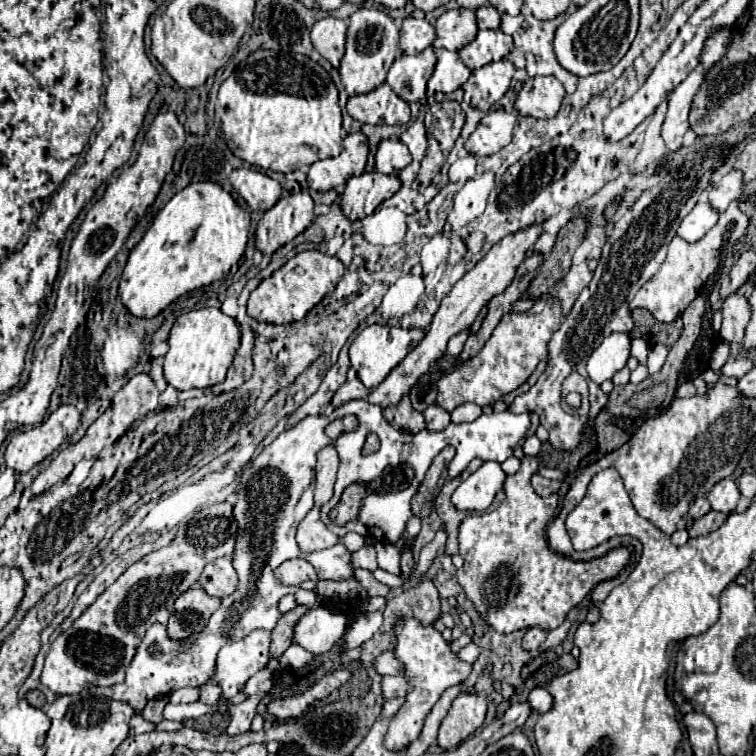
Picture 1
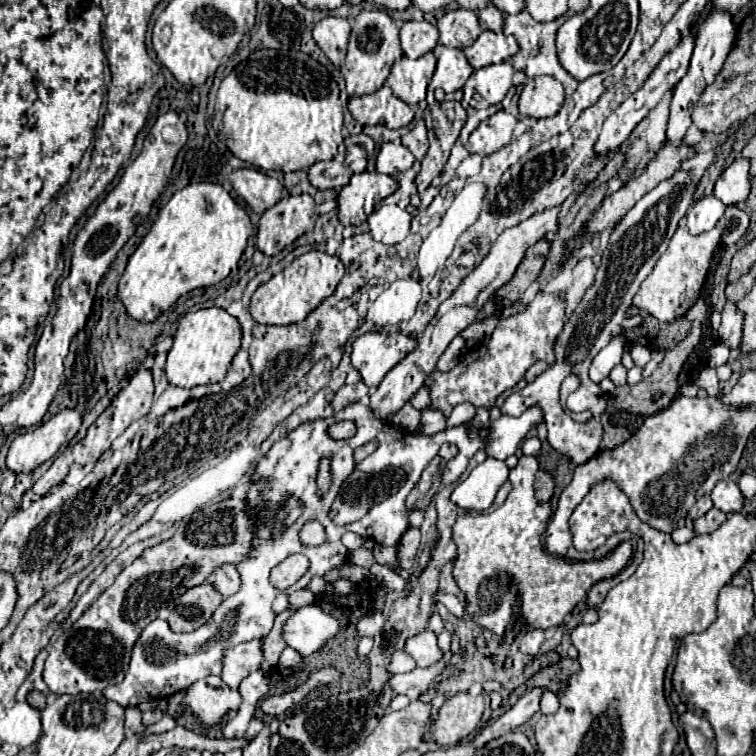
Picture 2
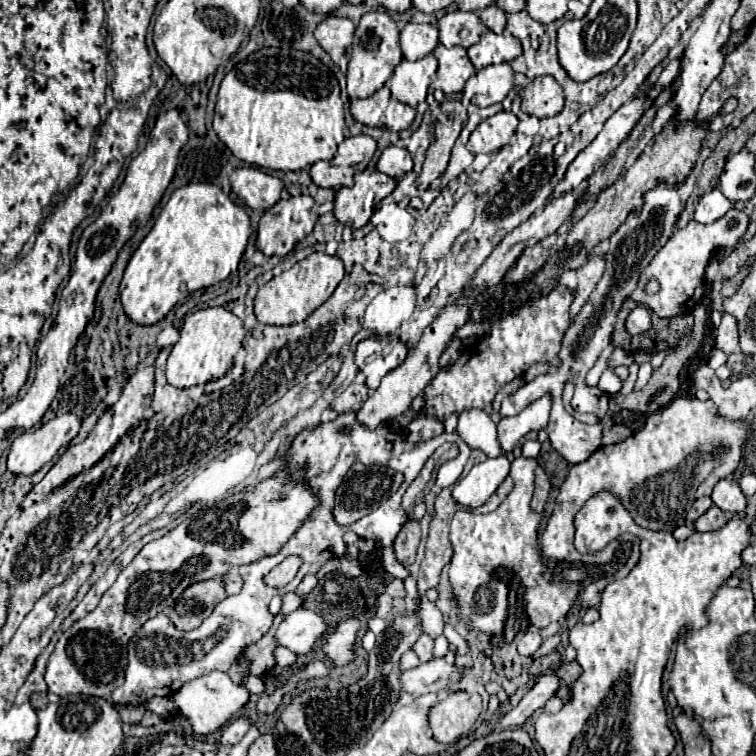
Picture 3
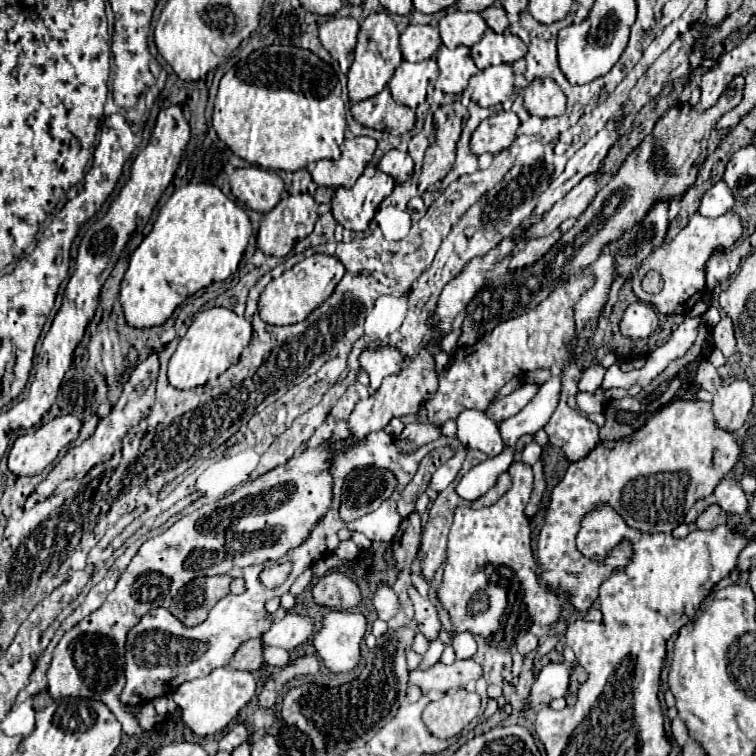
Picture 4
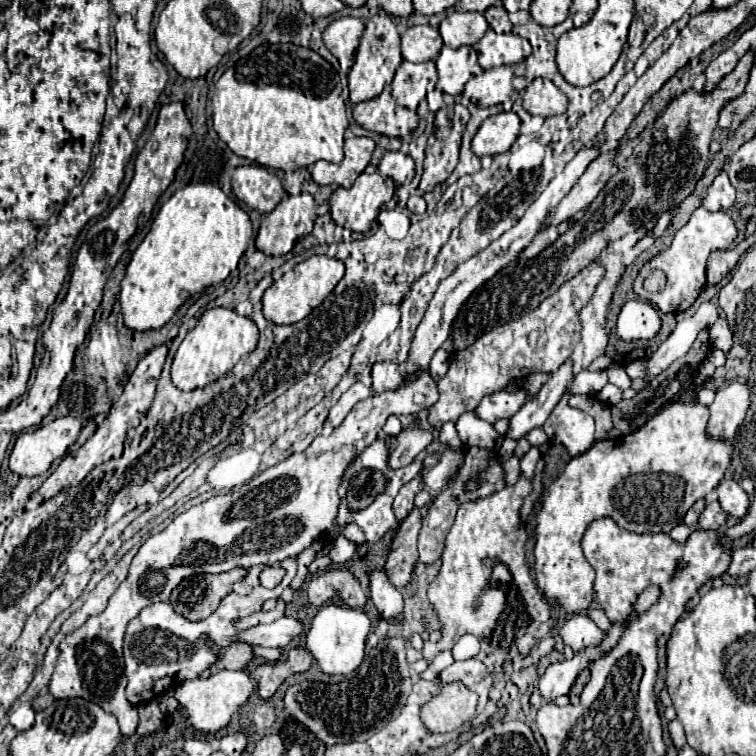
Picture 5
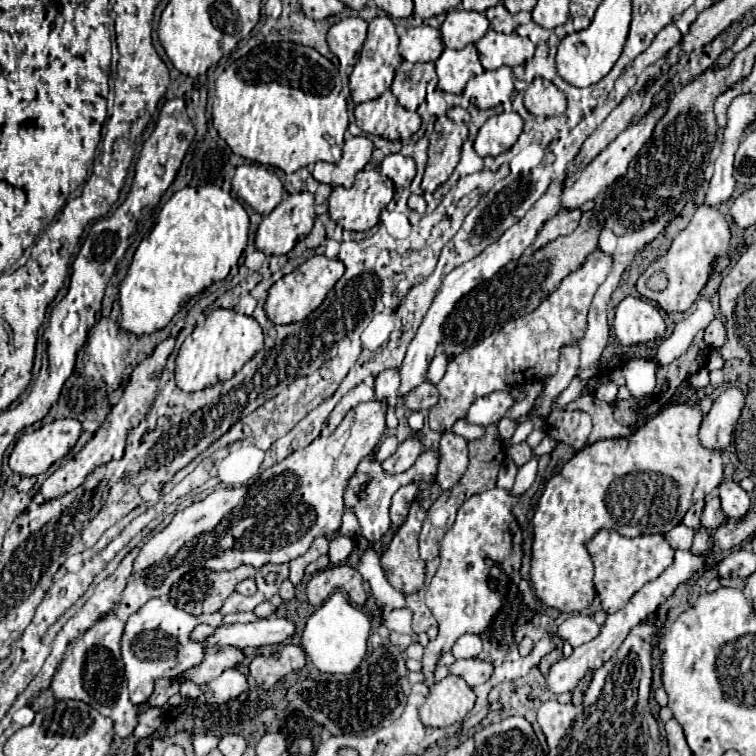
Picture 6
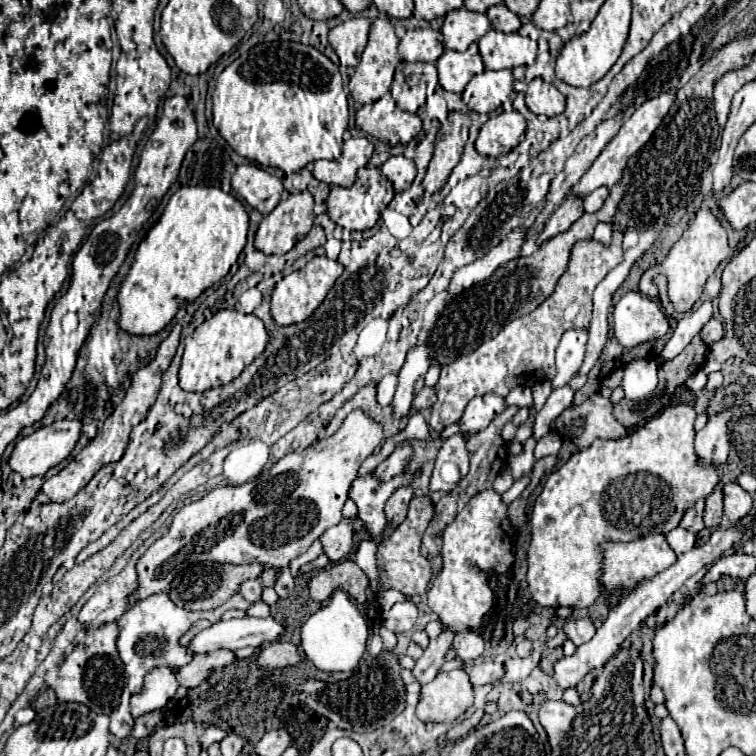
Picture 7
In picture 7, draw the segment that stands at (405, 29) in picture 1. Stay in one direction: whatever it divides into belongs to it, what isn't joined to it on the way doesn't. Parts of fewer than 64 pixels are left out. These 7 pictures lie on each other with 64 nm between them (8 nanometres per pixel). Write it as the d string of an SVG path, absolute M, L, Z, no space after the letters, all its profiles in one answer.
M432 28L408 30L398 46L400 58L404 62L436 62L442 52L442 32Z

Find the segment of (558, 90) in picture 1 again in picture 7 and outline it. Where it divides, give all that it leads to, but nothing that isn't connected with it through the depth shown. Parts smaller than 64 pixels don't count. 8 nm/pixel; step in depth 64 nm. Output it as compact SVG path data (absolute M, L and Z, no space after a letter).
M534 78L526 90L526 106L534 114L558 116L566 108L566 98L552 84L544 82L542 78Z

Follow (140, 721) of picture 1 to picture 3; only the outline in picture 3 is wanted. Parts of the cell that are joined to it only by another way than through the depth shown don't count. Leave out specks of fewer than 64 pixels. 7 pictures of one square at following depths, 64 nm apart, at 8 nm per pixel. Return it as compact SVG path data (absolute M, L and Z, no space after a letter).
M142 704L140 706L118 706L118 712L120 712L122 720L130 722L130 724L138 724L140 718L142 718L142 714L144 714L144 710L146 708Z

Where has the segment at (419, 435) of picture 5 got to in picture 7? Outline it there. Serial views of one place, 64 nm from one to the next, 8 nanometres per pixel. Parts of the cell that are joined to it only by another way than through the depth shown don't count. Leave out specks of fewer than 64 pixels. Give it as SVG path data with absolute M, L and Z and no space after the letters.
M410 446L396 448L396 450L376 468L376 472L374 472L376 478L380 478L382 482L386 482L386 480L390 480L390 478L402 474L404 464L410 460L410 456L412 456L412 448L410 448Z

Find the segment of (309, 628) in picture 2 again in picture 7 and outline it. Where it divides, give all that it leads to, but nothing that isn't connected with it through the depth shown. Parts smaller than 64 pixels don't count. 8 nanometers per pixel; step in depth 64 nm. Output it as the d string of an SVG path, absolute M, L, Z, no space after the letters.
M234 618L230 622L216 622L210 628L198 632L190 644L188 652L210 652L210 650L238 650L244 646L258 648L264 642L274 642L284 632L274 618Z

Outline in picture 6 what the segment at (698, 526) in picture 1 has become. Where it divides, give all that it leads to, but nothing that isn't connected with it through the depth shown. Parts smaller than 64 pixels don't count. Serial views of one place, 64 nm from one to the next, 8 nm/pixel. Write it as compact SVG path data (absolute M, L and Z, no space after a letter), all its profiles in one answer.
M714 496L710 500L706 500L706 506L704 506L704 514L702 514L702 526L710 532L714 532L722 522L724 522L724 512L720 508L720 498Z

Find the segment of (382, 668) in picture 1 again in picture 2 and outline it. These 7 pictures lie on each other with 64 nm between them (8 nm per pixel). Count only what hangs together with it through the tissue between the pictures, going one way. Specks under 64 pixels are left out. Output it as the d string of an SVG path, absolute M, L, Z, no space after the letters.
M396 652L392 656L392 664L390 664L390 672L408 672L408 670L413 670L416 668L416 662L412 659L410 654L406 652Z

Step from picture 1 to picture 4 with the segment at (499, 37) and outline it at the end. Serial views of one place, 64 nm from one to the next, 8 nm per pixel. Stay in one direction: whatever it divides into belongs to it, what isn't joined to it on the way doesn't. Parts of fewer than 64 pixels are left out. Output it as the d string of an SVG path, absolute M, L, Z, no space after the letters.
M486 30L484 38L472 48L474 62L482 70L492 64L500 64L500 62L512 64L520 60L526 52L528 52L526 44L518 36L511 34L509 30L505 30L502 34Z

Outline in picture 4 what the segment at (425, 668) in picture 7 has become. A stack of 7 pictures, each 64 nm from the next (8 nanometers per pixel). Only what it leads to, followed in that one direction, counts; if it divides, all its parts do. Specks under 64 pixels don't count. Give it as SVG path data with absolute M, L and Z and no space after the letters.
M518 462L512 464L508 473L512 478L510 490L500 496L492 506L472 510L470 506L460 506L454 514L454 524L448 534L448 550L444 560L444 578L436 592L440 606L448 612L452 620L452 634L470 632L478 636L490 636L498 630L500 618L506 608L506 592L502 586L490 582L490 574L496 566L508 566L522 584L528 614L540 626L554 624L564 608L566 600L540 584L538 564L530 548L530 520L524 514L532 492L532 468Z

